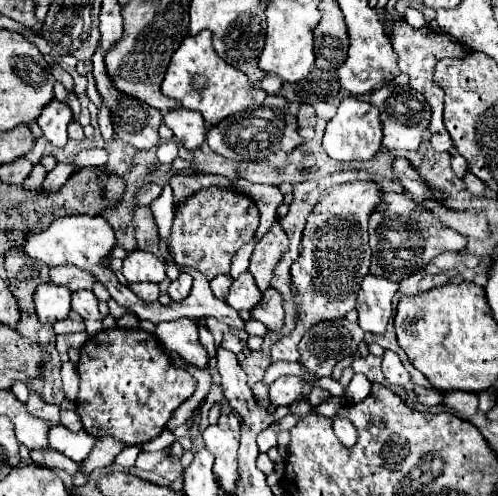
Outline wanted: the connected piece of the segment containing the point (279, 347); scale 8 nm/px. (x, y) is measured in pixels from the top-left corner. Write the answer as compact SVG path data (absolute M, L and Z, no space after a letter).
M349 182L329 188L315 204L303 230L299 258L291 266L291 294L297 310L295 330L271 346L271 362L299 358L297 344L301 336L321 320L343 318L355 308L355 296L361 280L369 274L369 234L367 218L381 200L381 188L375 182Z

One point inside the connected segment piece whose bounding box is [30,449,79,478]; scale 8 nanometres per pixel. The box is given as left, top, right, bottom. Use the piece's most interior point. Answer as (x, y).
(49, 458)

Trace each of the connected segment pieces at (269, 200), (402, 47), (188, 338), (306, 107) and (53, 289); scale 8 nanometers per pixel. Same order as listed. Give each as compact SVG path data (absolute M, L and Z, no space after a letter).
M233 178L231 184L237 184L243 194L251 196L251 200L257 204L260 212L259 226L255 232L255 237L260 240L269 230L275 221L275 212L279 204L283 202L283 194L279 192L277 186L265 186L265 184L251 184L241 178Z
M385 8L385 24L391 26L391 46L395 48L395 52L399 54L399 68L403 74L409 76L409 86L417 92L421 92L427 102L431 104L433 110L433 118L429 124L429 132L431 132L431 146L439 152L449 152L453 148L453 140L451 136L445 132L445 124L443 124L443 88L437 88L433 76L435 76L435 64L443 58L464 58L469 53L469 48L460 41L454 41L446 34L435 34L429 28L413 28L405 22L403 16L399 16L399 20L395 20L387 8Z
M191 318L161 322L157 324L155 336L167 350L177 352L187 362L193 362L199 368L207 368L207 354L199 344L199 334Z
M301 104L299 112L297 112L297 124L299 124L299 128L315 126L315 110L311 104Z
M43 284L35 292L35 314L43 324L65 320L71 312L71 292L63 286Z

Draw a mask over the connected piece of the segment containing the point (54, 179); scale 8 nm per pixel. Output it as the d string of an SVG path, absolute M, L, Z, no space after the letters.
M58 163L55 168L48 173L42 184L42 189L46 192L53 192L60 189L71 176L73 169L70 165Z

